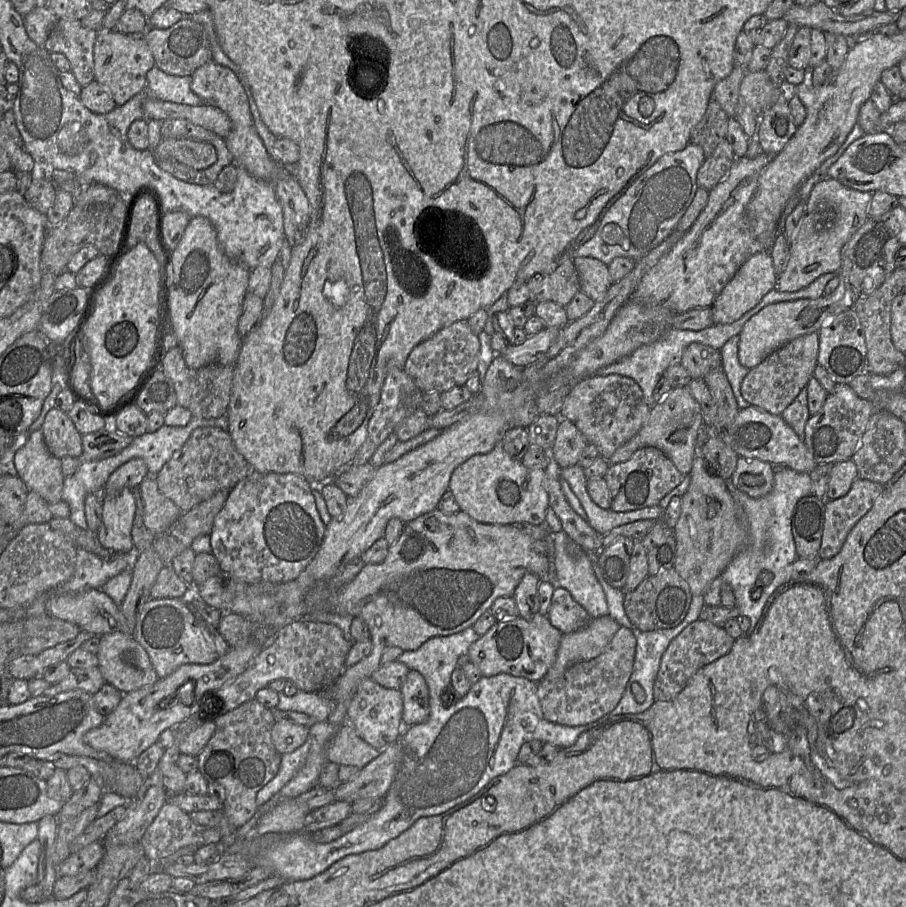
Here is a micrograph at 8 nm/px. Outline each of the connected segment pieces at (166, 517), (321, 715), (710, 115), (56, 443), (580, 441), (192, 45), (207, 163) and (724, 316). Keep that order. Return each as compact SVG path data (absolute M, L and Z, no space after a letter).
M148 473L139 484L139 492L144 505L144 523L157 536L167 530L182 511L159 491L156 477Z
M298 690L293 696L279 693L277 708L282 711L297 711L314 718L315 722L327 721L331 712L331 702L321 692L305 692Z
M712 97L702 119L691 130L689 143L701 146L705 158L710 157L716 147L726 139L729 118Z
M54 407L46 415L40 429L49 452L57 457L82 458L82 435L67 413Z
M560 414L555 417L558 428L551 447L553 458L560 468L576 465L588 442L572 422L563 419Z
M188 16L166 29L148 28L141 35L148 44L155 65L163 72L174 76L191 76L195 70L212 61L212 51L204 27Z
M163 139L152 153L157 162L176 161L195 170L205 170L217 161L214 146L189 139Z
M760 252L749 257L713 302L711 306L713 323L729 324L740 319L767 293L776 288L777 280L778 275L769 252Z

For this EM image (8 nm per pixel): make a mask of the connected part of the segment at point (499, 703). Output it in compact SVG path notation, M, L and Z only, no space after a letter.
M468 627L452 635L432 637L417 650L404 651L399 656L400 662L406 664L410 670L420 672L425 678L429 689L430 714L425 722L404 728L399 738L403 748L402 761L390 788L382 798L382 805L378 811L352 831L327 843L316 843L312 839L312 833L301 831L287 841L264 851L261 859L273 863L287 874L300 875L301 880L313 878L348 855L383 847L387 842L410 828L419 818L444 813L465 802L484 786L519 763L518 753L523 743L539 740L558 748L565 748L573 745L583 732L601 725L601 722L591 722L580 726L565 726L546 720L537 696L537 683L506 673L491 677L482 676L477 683L471 685L467 695L445 702L444 694L450 688L451 676L457 667L459 657L467 654L469 646L479 637L480 635L472 627Z

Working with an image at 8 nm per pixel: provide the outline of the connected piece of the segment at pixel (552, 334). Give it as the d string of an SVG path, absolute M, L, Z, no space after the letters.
M544 327L539 333L528 336L520 345L508 344L501 356L513 365L525 367L543 357L556 341L560 329Z

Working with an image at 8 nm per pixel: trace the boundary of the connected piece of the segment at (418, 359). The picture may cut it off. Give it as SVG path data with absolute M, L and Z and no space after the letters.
M460 320L439 330L435 335L415 346L407 358L404 370L423 392L443 393L465 384L477 370L479 351L479 338L472 333L467 320Z

